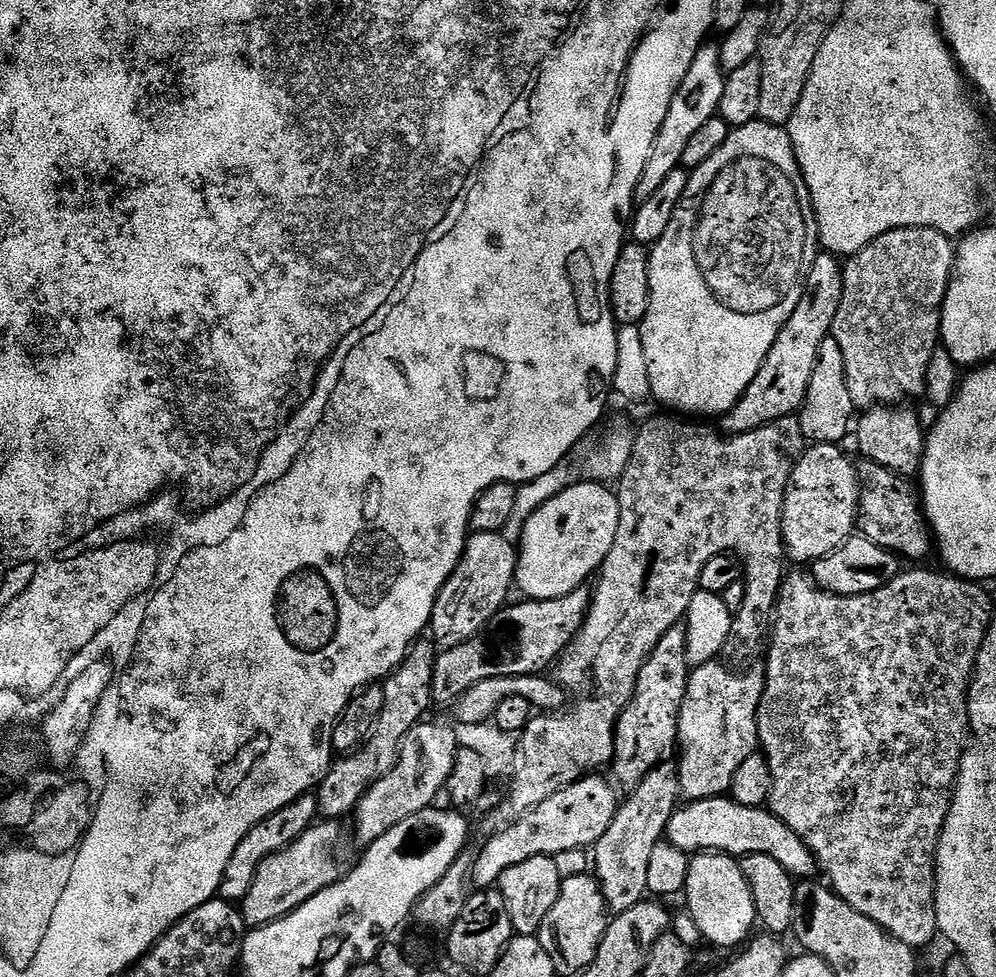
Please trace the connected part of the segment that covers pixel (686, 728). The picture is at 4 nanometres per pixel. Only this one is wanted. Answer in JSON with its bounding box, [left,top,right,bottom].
[678,662,764,802]

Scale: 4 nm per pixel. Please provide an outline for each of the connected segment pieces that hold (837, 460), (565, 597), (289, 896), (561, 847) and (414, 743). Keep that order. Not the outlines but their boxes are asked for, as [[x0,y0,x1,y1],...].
[[780,444,860,566],[432,586,593,705],[239,819,346,929],[471,774,618,890],[355,722,458,845]]

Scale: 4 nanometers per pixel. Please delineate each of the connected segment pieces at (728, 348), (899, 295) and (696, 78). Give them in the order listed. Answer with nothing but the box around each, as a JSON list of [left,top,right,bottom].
[[638,119,818,418],[830,228,956,409],[636,42,725,200]]

